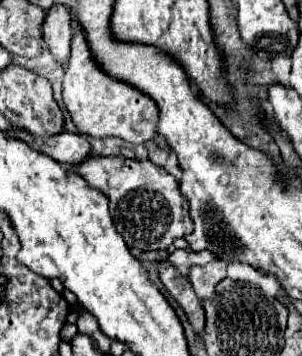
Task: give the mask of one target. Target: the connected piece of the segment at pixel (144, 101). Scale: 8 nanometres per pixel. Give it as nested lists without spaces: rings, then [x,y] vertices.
[[[74,25],[74,39],[66,61],[64,85],[62,85],[64,105],[72,117],[72,123],[82,135],[90,137],[120,137],[128,143],[146,143],[156,137],[158,107],[150,97],[138,93],[130,85],[108,77],[94,61],[90,47],[82,35],[82,29]]]

